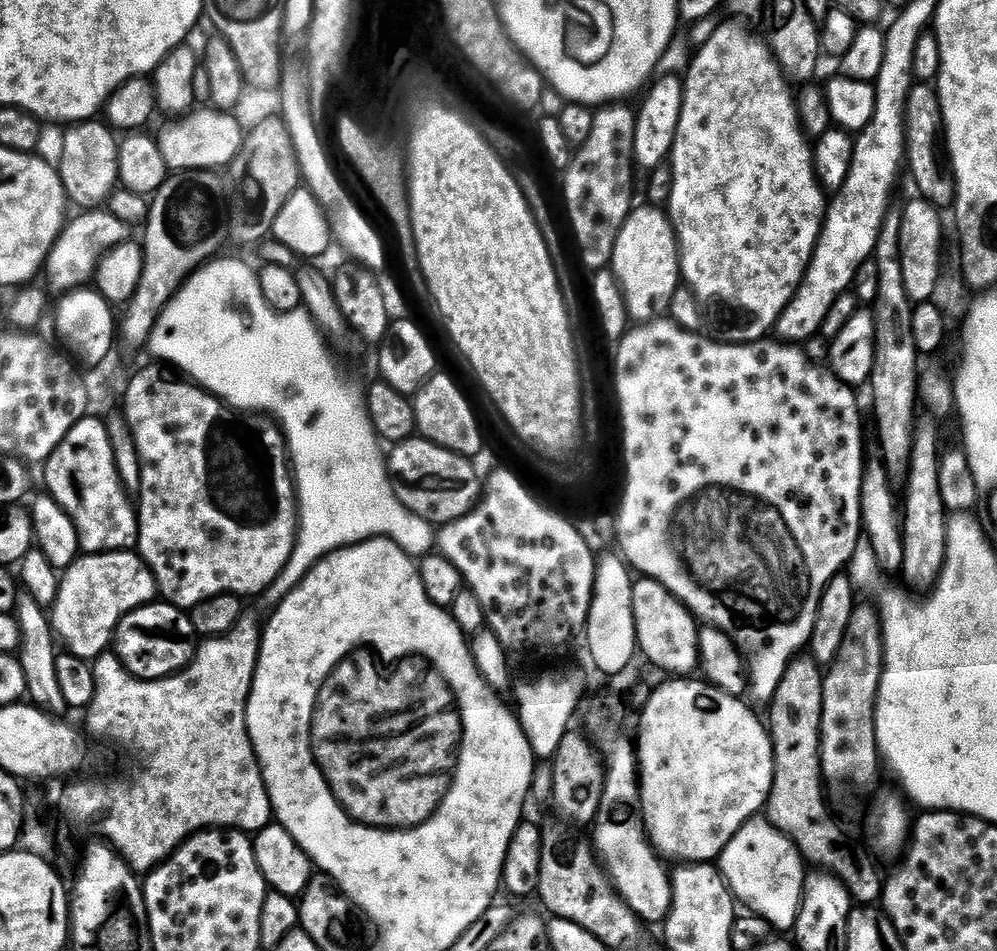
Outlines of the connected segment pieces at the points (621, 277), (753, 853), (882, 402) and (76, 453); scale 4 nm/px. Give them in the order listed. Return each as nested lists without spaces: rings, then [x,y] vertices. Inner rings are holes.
[[[652,206],[647,207],[641,212],[629,212],[628,221],[624,223],[616,239],[610,265],[611,271],[616,273],[620,289],[624,291],[624,303],[628,305],[629,317],[636,322],[655,320],[667,313],[672,295],[682,284],[680,245],[676,238],[676,229],[663,211]]]
[[[753,818],[747,820],[730,838],[730,842],[720,852],[718,867],[728,884],[732,895],[736,897],[741,905],[744,904],[749,913],[759,916],[761,920],[771,924],[773,929],[788,928],[795,929],[796,916],[800,913],[800,899],[804,896],[804,877],[806,875],[806,861],[797,850],[796,844],[786,834],[782,834],[766,818]]]
[[[885,223],[876,243],[874,263],[880,275],[880,290],[874,301],[876,357],[870,389],[872,388],[872,408],[876,411],[876,432],[880,435],[878,452],[884,458],[889,477],[904,478],[909,473],[914,443],[912,423],[916,420],[916,404],[918,406],[918,351],[910,323],[914,304],[909,300],[902,282],[899,223]]]
[[[89,414],[76,423],[53,450],[43,465],[44,480],[58,506],[70,514],[85,553],[119,552],[131,549],[137,543],[140,521],[133,501],[132,504],[128,501],[129,493],[120,483],[107,423],[103,419],[95,420],[94,416]]]

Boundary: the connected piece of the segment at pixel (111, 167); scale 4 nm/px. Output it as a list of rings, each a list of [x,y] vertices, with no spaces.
[[[76,122],[64,136],[64,145],[60,148],[60,164],[58,171],[60,181],[64,184],[64,195],[80,207],[80,210],[96,210],[99,205],[118,188],[120,171],[118,170],[118,154],[120,146],[113,129],[107,123]]]

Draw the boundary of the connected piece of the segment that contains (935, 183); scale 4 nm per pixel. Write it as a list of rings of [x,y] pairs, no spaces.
[[[916,82],[913,83],[910,94],[908,95],[908,101],[904,107],[904,147],[906,149],[906,168],[912,171],[912,176],[916,179],[916,184],[920,187],[919,195],[923,199],[928,200],[931,204],[936,205],[941,210],[951,209],[956,203],[956,175],[952,169],[952,160],[948,157],[948,139],[944,133],[944,115],[942,114],[942,106],[940,105],[940,95],[936,92],[935,87],[928,82]]]

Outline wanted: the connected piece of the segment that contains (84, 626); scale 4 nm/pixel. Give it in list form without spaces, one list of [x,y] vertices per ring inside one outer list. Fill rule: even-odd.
[[[137,554],[133,560],[122,560],[122,566],[124,566],[124,570],[122,570],[120,580],[118,580],[122,584],[110,584],[104,588],[104,584],[94,580],[94,586],[86,590],[86,596],[82,600],[80,600],[78,560],[75,560],[69,568],[63,569],[60,576],[60,595],[54,608],[56,613],[51,613],[50,623],[55,635],[60,640],[64,639],[72,647],[69,648],[71,655],[80,656],[91,662],[97,656],[109,651],[122,617],[130,614],[136,608],[153,603],[157,599],[156,578],[141,556]]]

